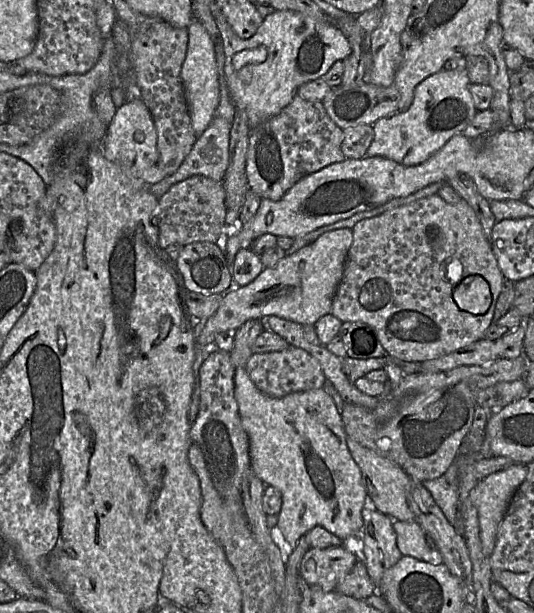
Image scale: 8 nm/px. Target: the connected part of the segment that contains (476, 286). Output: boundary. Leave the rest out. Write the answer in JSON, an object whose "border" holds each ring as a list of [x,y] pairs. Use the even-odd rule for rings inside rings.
{"border":[[[481,275],[464,278],[453,290],[457,306],[473,315],[485,314],[492,304],[489,283]]]}

